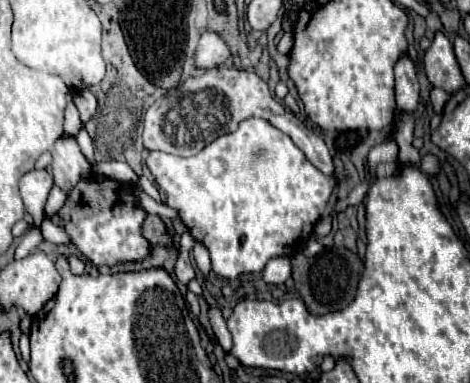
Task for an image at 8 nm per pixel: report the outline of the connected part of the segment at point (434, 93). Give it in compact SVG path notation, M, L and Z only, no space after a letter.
M431 88L431 104L433 104L435 112L441 112L441 110L443 110L447 98L449 98L449 94L443 92L441 88Z

